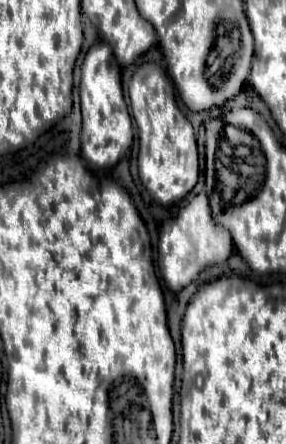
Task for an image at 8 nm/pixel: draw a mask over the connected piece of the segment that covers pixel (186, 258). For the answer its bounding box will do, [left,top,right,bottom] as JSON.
[158,193,232,293]

